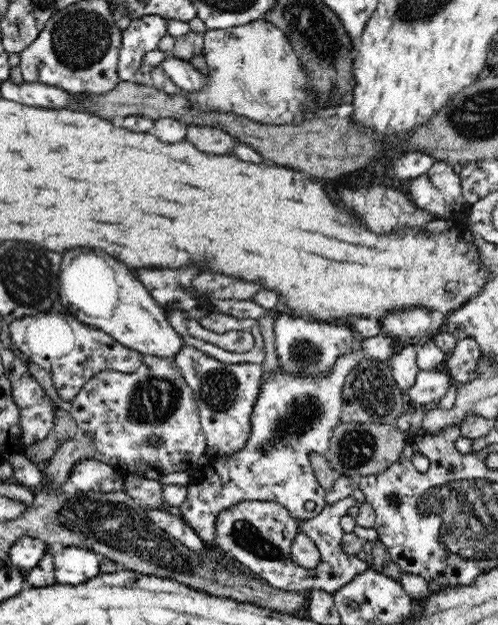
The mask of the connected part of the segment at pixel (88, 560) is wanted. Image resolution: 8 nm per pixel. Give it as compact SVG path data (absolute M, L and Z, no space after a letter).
M51 545L55 552L55 581L58 584L77 586L101 574L97 554L75 546Z

